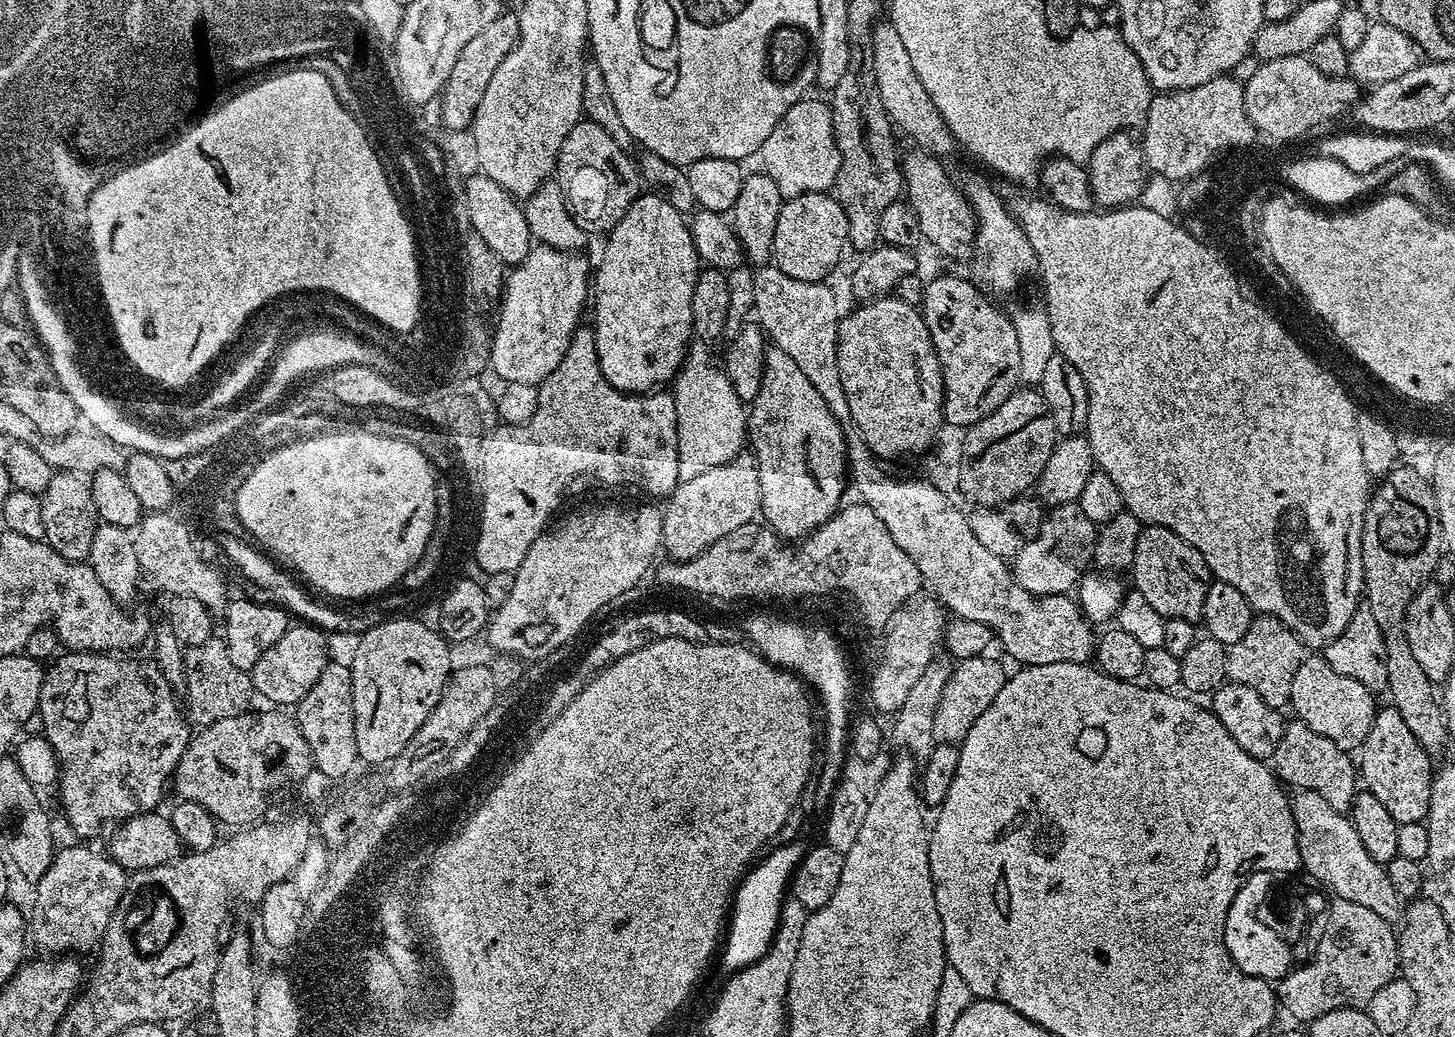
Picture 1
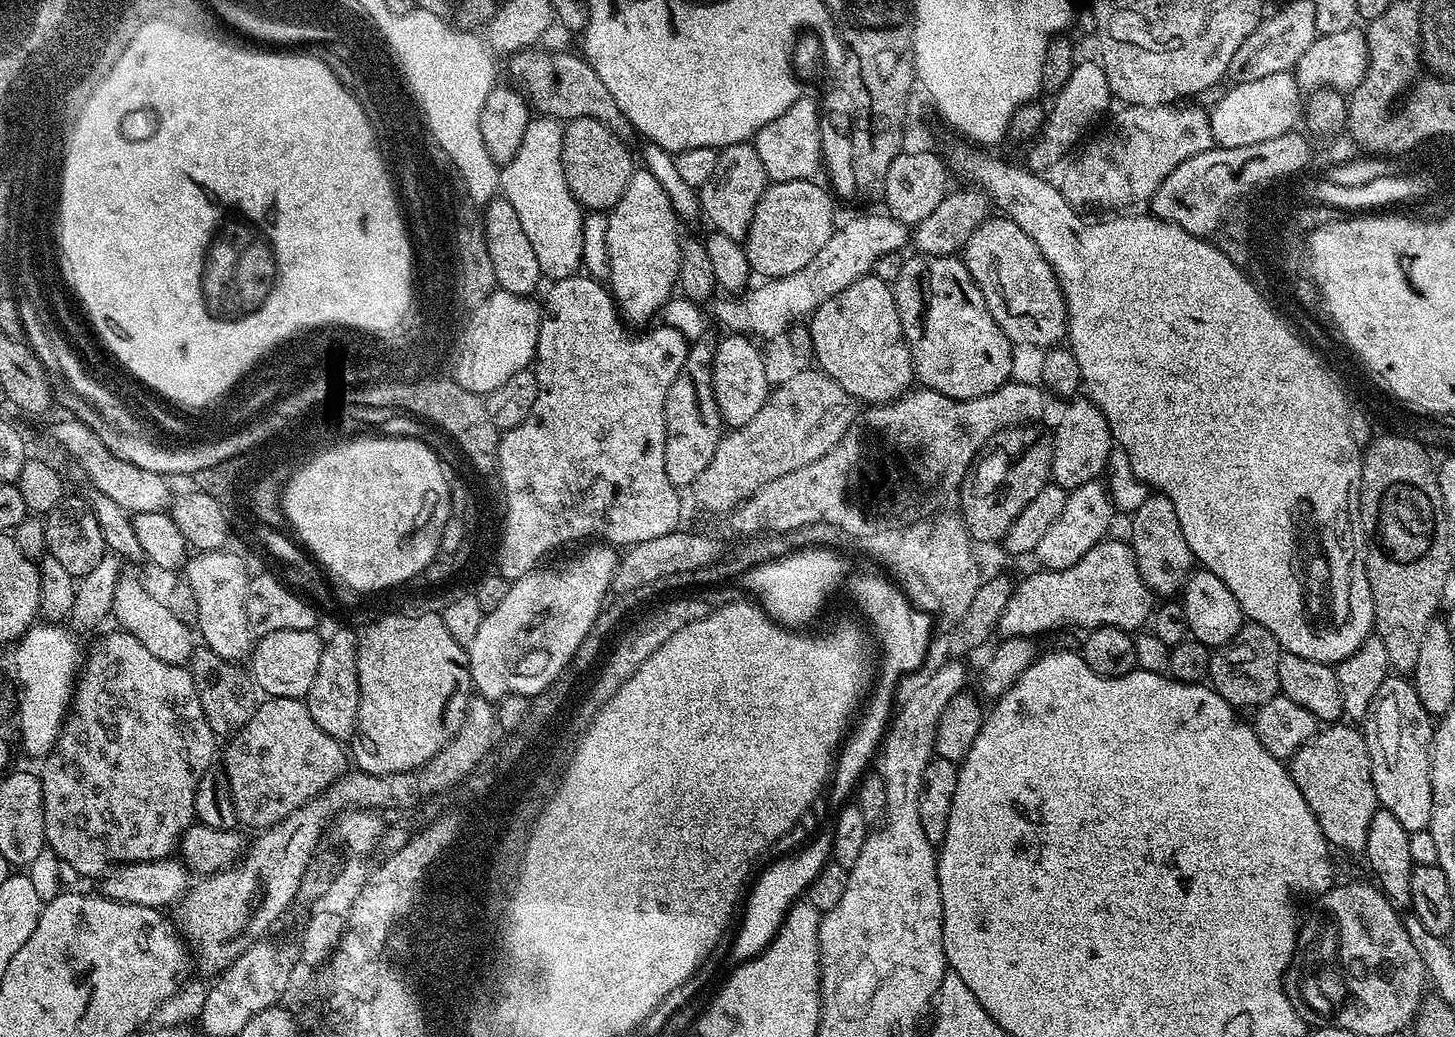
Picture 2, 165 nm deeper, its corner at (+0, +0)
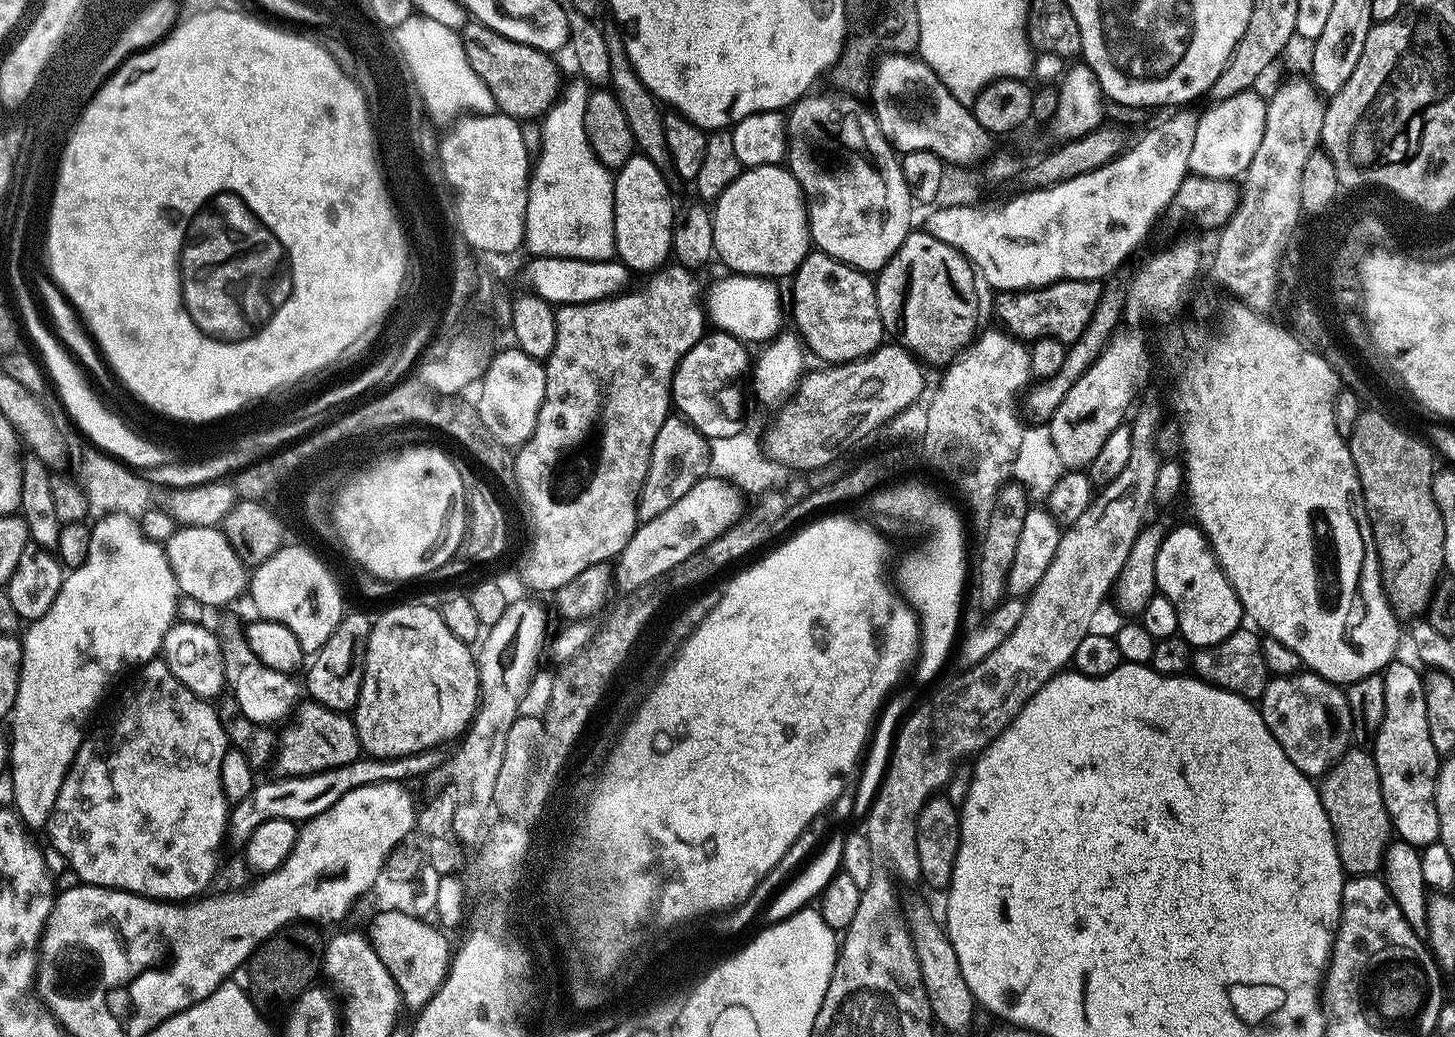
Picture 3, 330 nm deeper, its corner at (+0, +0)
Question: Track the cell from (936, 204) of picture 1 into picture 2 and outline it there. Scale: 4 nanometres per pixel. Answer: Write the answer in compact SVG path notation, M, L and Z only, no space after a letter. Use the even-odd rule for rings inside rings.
M996 214L982 221L964 244L962 259L964 265L970 270L974 282L982 290L988 308L995 309L997 307L996 284L1000 287L1000 300L1004 303L1004 316L1002 312L999 322L1013 345L1037 344L1040 350L1047 350L1059 345L1065 339L1068 330L1068 307L1064 305L1064 295L1060 289L1058 278L1054 274L1050 262L1046 262L1046 258L1038 250L1038 246L1034 246L1030 237L1013 220L1009 220L1003 214Z

